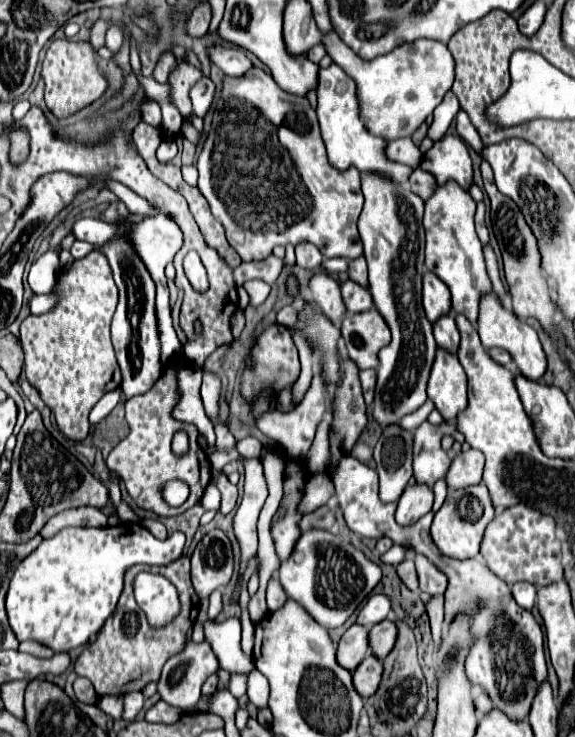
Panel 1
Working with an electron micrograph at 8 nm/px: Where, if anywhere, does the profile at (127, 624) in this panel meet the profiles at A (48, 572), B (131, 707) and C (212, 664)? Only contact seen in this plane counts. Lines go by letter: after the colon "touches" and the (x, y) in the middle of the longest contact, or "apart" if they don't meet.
A: touches (123, 589)
B: touches (131, 691)
C: touches (170, 657)

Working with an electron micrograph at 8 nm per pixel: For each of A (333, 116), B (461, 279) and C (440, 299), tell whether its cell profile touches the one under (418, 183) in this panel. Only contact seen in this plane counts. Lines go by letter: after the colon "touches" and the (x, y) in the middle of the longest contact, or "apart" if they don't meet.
A: touches (410, 175)
B: touches (431, 193)
C: apart

